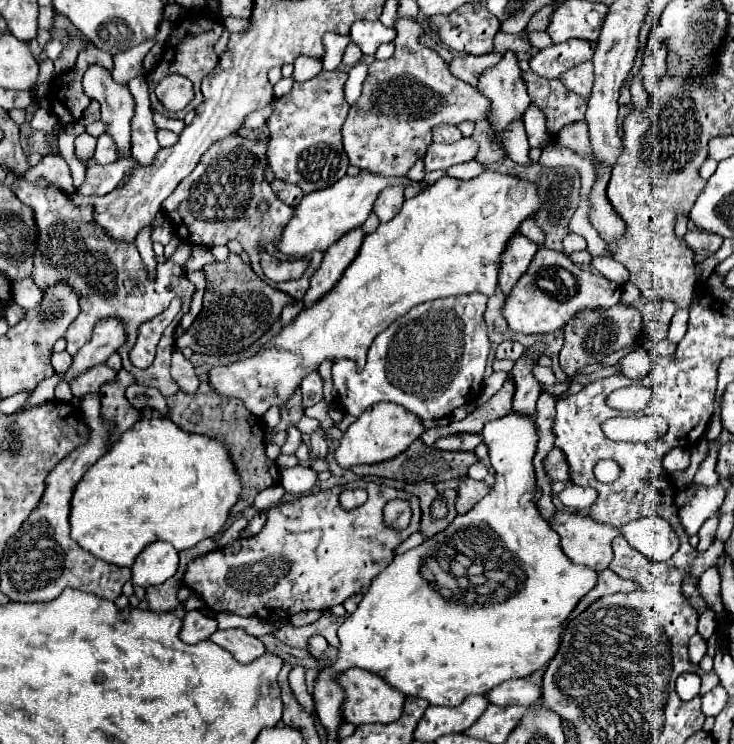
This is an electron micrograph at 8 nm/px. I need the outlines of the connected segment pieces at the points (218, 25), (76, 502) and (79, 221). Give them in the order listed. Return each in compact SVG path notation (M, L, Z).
M208 15L182 17L182 21L176 23L176 31L174 31L174 35L166 41L164 53L162 53L162 57L160 57L160 61L158 61L158 65L156 65L156 69L152 69L152 71L146 75L146 83L148 83L148 87L150 87L152 109L166 113L162 107L158 107L158 99L156 99L156 95L154 95L154 87L158 85L160 79L164 79L166 75L172 75L172 73L184 75L184 77L188 77L190 81L194 81L196 97L194 97L192 103L186 107L186 111L194 111L194 109L202 103L200 83L202 83L202 79L218 65L218 57L216 57L216 53L214 53L214 43L220 39L222 31L224 31L222 21L212 21L212 17L208 17Z
M150 417L134 423L122 437L84 473L72 493L70 525L72 539L94 557L130 567L138 553L154 543L168 541L176 551L194 547L198 541L222 531L230 509L240 495L240 479L228 463L228 451L204 435L188 433L166 417Z
M16 179L12 183L12 191L24 205L28 205L34 211L34 221L38 229L38 239L36 239L36 249L34 249L34 271L30 275L32 281L42 291L46 291L48 287L54 287L56 283L66 283L68 287L72 287L72 291L80 299L80 315L70 323L64 335L66 351L74 355L82 345L86 345L92 339L92 329L98 321L108 319L108 317L118 317L126 329L126 343L118 349L124 369L136 377L136 383L158 387L164 397L176 395L180 387L170 377L170 355L174 351L172 333L180 321L180 315L162 333L156 359L148 369L134 367L128 359L128 351L132 349L136 341L138 325L162 313L172 303L174 297L182 295L182 311L188 309L194 285L186 279L184 267L172 261L158 263L156 277L150 279L148 269L144 267L142 257L136 249L136 243L126 243L126 241L118 243L116 239L112 239L94 221L92 217L94 209L90 205L74 205L72 199L64 191L52 189L52 187L42 189L22 179Z

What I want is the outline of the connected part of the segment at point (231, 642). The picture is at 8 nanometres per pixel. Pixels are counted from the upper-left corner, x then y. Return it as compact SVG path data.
M218 629L210 641L220 645L222 649L230 651L232 657L240 663L250 663L256 657L260 657L266 649L258 637L248 635L244 629Z

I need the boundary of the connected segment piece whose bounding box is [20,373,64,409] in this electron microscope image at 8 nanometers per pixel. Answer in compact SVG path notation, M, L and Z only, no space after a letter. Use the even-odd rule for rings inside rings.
M52 375L50 379L46 379L46 381L42 381L34 391L32 391L32 395L28 397L28 401L20 407L20 409L30 409L30 407L36 407L36 405L40 405L40 403L46 403L46 401L54 401L54 393L52 393L52 389L56 387L56 383L60 383L60 381L64 381L62 379L62 375Z

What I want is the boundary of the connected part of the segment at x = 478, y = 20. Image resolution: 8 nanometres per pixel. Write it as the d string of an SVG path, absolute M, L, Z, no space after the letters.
M482 1L466 3L450 15L430 17L430 29L448 49L468 55L484 55L494 51L492 41L500 29L500 21Z

